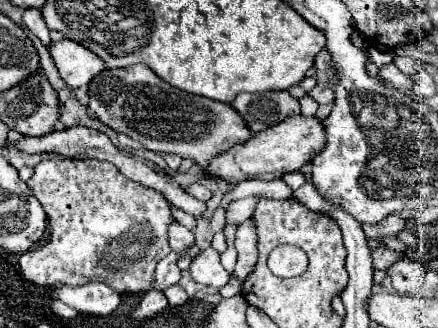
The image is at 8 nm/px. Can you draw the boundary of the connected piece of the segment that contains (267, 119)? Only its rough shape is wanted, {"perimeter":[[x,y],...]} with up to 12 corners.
{"perimeter":[[286,90],[238,94],[232,106],[262,132],[300,104]]}

